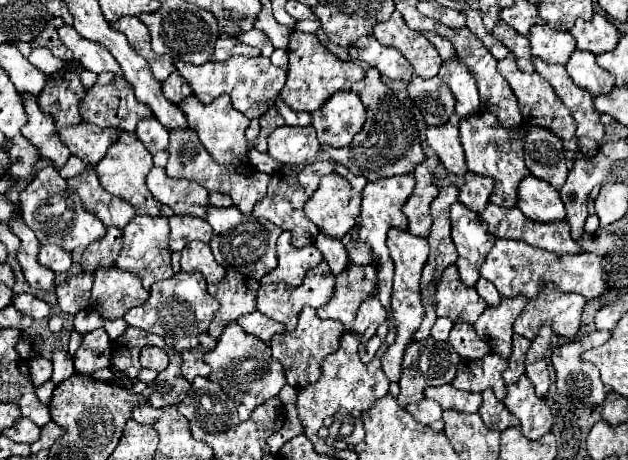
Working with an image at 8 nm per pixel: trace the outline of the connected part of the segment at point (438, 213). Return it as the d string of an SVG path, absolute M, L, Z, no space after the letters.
M449 185L449 187L439 189L439 197L431 203L433 231L431 231L431 235L427 239L429 245L431 245L431 253L429 253L429 259L427 259L427 263L423 267L423 277L421 277L421 299L423 299L423 307L425 307L425 319L423 319L423 323L421 323L421 327L419 327L417 335L415 335L417 341L429 337L431 327L433 327L433 323L437 319L437 313L435 313L435 287L437 287L437 283L435 281L439 281L441 279L441 273L449 265L453 265L457 261L457 249L453 245L453 239L451 239L451 219L449 219L449 207L453 203L457 203L457 197L459 197L459 189L455 185Z

